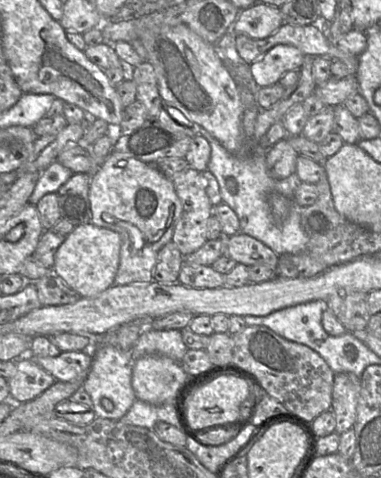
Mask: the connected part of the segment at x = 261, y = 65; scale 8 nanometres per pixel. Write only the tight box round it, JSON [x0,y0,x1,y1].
[249,44,305,88]

